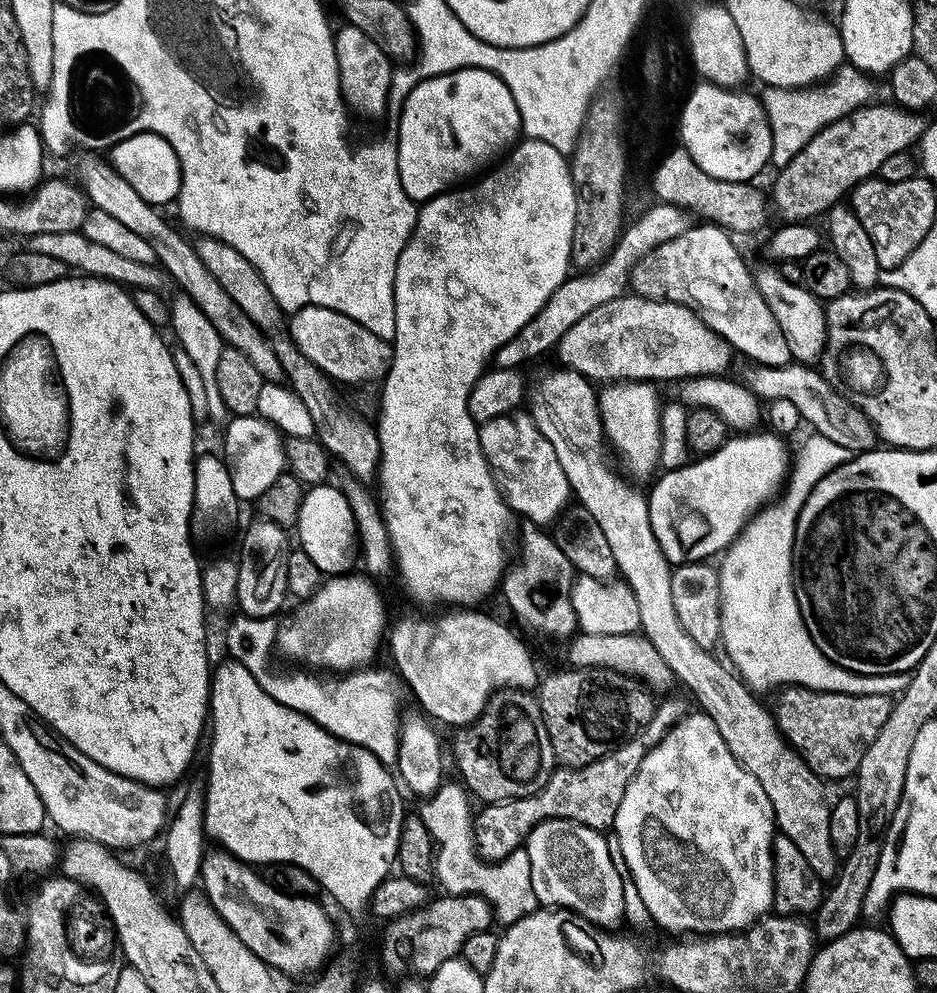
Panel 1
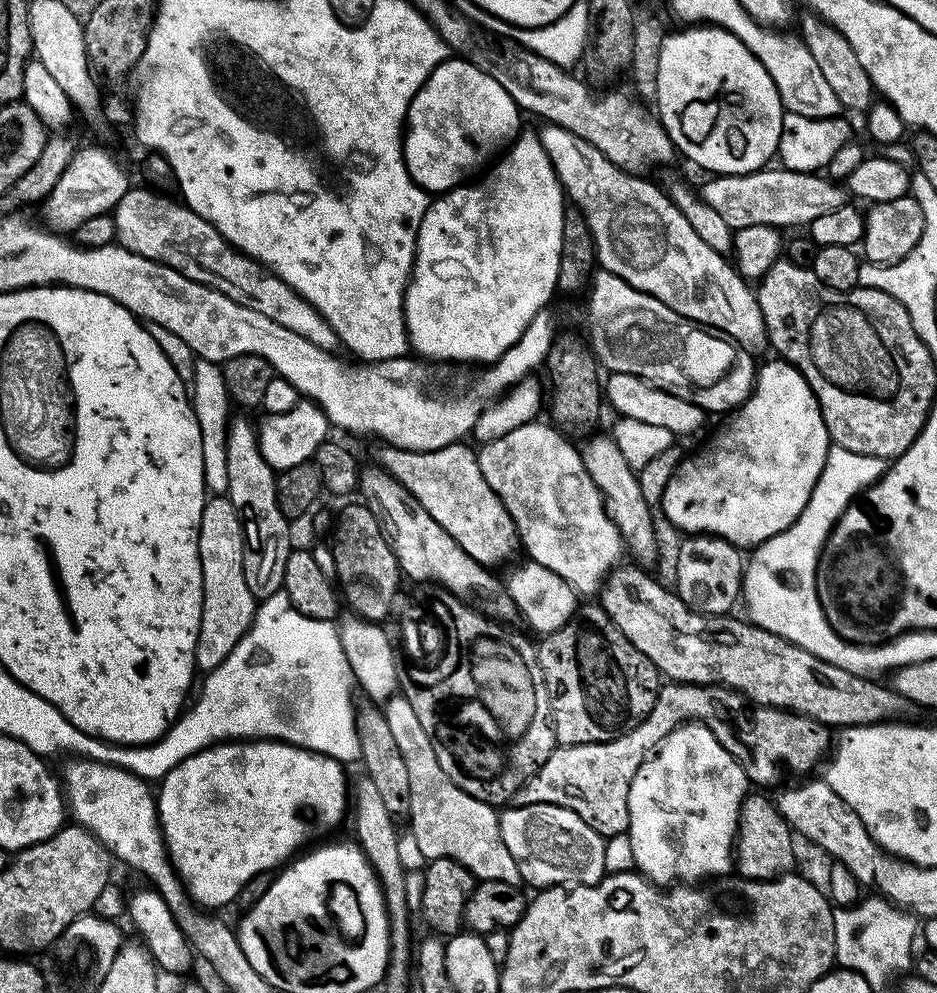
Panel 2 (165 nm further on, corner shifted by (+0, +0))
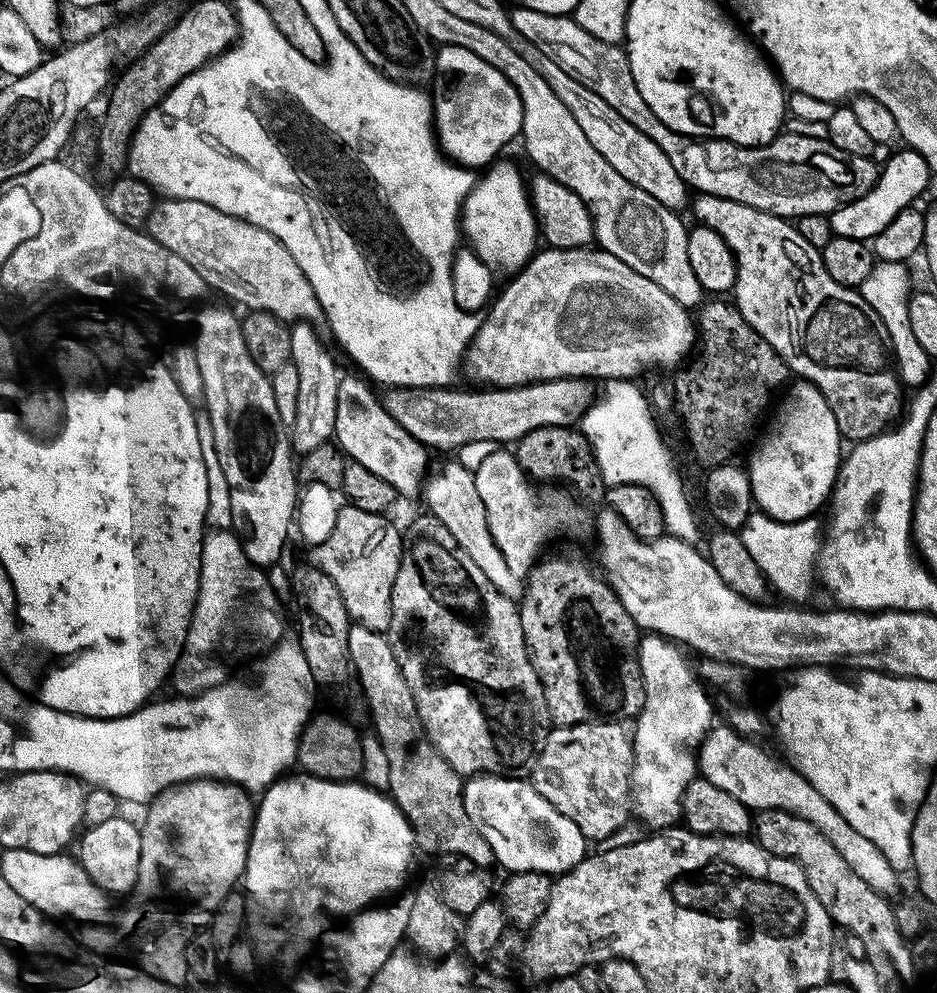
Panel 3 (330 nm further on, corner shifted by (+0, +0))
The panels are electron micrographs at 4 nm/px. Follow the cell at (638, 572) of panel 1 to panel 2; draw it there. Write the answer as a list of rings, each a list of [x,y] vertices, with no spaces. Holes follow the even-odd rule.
[[[611,435],[596,436],[582,444],[584,465],[592,481],[598,486],[600,495],[604,497],[604,508],[608,516],[618,526],[629,553],[637,556],[635,559],[652,560],[656,556],[656,528],[652,525],[653,509],[642,498],[642,490],[638,486],[637,469],[626,462],[622,450],[618,450],[616,441]]]

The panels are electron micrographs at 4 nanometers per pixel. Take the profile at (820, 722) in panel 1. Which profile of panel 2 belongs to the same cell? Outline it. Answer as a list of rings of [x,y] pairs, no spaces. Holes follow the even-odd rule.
[[[668,682],[661,687],[658,698],[654,702],[654,710],[650,710],[650,714],[646,714],[644,721],[638,726],[634,726],[634,730],[630,730],[621,736],[615,736],[612,740],[598,742],[597,744],[565,744],[563,746],[557,746],[552,749],[552,753],[550,754],[550,758],[546,765],[546,773],[548,772],[550,779],[560,780],[561,786],[572,795],[570,807],[572,807],[572,809],[574,809],[599,836],[609,838],[620,833],[627,833],[628,823],[630,822],[630,806],[628,805],[630,802],[630,782],[634,782],[634,774],[638,774],[638,770],[643,766],[644,761],[648,759],[650,750],[663,744],[664,739],[667,738],[675,728],[679,728],[680,725],[689,722],[707,724],[708,729],[714,734],[714,738],[718,738],[720,745],[724,747],[727,752],[729,752],[731,756],[741,764],[741,766],[743,766],[744,773],[748,775],[749,781],[751,781],[753,785],[774,783],[775,780],[779,778],[780,771],[783,770],[784,764],[792,772],[808,772],[819,762],[820,759],[823,761],[830,752],[830,740],[828,744],[828,732],[830,732],[829,725],[820,724],[819,721],[812,720],[809,716],[800,716],[797,712],[785,712],[783,708],[768,708],[764,704],[755,704],[749,700],[747,696],[743,696],[740,692],[735,692],[732,688],[725,688],[722,684],[678,684],[675,682]]]

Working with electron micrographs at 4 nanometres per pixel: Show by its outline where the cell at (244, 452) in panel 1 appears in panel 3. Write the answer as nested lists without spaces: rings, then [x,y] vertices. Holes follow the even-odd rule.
[[[307,325],[292,328],[292,358],[290,363],[298,370],[298,410],[290,426],[290,443],[293,453],[303,454],[333,439],[338,414],[338,386],[341,373],[327,350],[320,345]]]

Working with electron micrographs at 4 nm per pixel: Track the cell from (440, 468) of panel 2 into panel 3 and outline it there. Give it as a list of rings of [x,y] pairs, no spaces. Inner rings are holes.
[[[344,374],[340,377],[335,443],[348,460],[366,466],[366,470],[371,470],[373,474],[378,474],[378,478],[390,482],[390,486],[394,486],[401,497],[419,497],[429,471],[429,449],[419,444],[409,432],[402,430],[402,426],[398,426],[398,422],[394,422],[392,415],[384,409],[383,403],[378,399],[378,392],[376,396],[377,389],[367,379],[356,376]]]

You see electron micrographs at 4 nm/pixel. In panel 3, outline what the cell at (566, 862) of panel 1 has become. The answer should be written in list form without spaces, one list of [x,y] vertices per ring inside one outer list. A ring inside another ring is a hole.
[[[473,776],[464,784],[464,805],[470,822],[490,842],[495,863],[513,872],[547,872],[563,874],[570,871],[578,862],[582,862],[589,851],[589,841],[585,840],[582,830],[578,830],[573,817],[562,814],[548,800],[543,791],[540,792],[524,778],[506,776]]]

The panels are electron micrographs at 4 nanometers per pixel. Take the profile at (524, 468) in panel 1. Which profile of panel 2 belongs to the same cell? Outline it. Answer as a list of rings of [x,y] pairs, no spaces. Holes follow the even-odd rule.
[[[540,423],[518,426],[518,430],[510,430],[510,434],[502,434],[502,438],[483,445],[478,452],[480,469],[486,482],[490,482],[494,494],[502,498],[523,551],[528,551],[527,559],[558,574],[558,578],[576,589],[577,593],[599,593],[608,573],[621,563],[620,555],[625,555],[626,545],[618,526],[604,508],[604,497],[586,470],[581,449],[577,445],[575,448],[567,444],[559,427]]]

